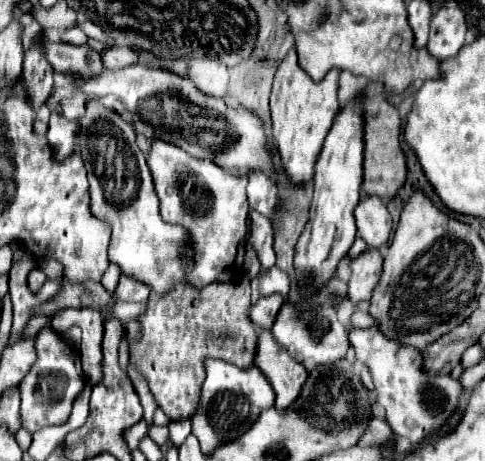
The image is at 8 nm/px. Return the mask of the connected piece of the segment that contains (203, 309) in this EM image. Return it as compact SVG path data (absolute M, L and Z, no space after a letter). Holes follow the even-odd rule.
M247 279L211 283L203 289L197 289L197 295L193 295L193 287L177 285L177 287L173 287L173 291L169 289L165 295L161 295L161 299L149 301L143 315L139 315L139 319L137 319L139 321L139 337L129 347L129 361L145 377L151 395L155 397L157 405L163 409L163 413L171 421L189 419L189 415L193 415L193 411L197 409L197 399L201 395L201 383L205 379L203 359L217 357L217 359L225 359L227 363L235 363L237 367L253 365L255 349L257 349L257 331L249 319L249 307L251 307L249 295L251 295L251 289L249 289ZM219 339L225 339L225 341L233 339L233 349L219 347L217 345Z

